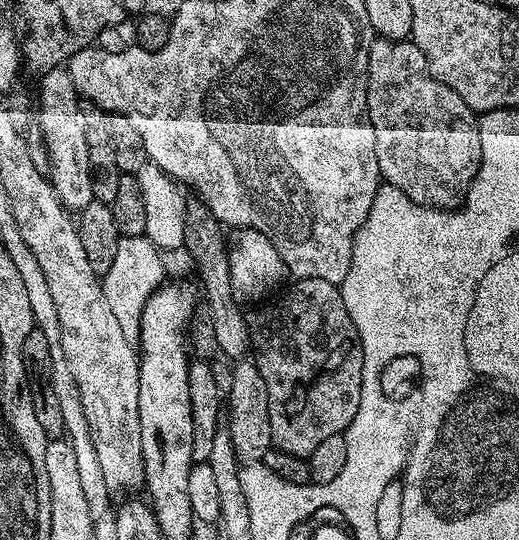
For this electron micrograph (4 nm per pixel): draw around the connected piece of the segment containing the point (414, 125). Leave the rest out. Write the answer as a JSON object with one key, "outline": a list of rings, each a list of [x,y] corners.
{"outline":[[[375,37],[371,41],[370,51],[368,52],[368,76],[366,77],[366,114],[376,132],[376,160],[378,161],[378,167],[382,173],[382,178],[389,185],[400,188],[400,192],[404,192],[404,196],[408,196],[416,204],[432,206],[435,210],[448,210],[457,207],[465,199],[468,188],[482,163],[480,132],[478,131],[479,115],[470,110],[468,104],[464,104],[464,100],[460,100],[460,96],[456,96],[456,92],[452,92],[452,88],[448,88],[440,80],[434,78],[434,73],[430,71],[426,63],[424,52],[420,52],[420,48],[414,45],[413,41],[390,43],[388,39],[379,37]]]}

